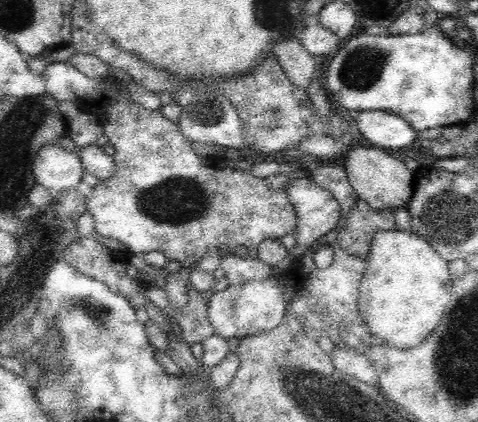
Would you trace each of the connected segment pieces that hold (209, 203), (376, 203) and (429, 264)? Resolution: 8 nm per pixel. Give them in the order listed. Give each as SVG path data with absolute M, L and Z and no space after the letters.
M120 100L120 104L110 104L110 106L108 106L106 109L106 118L104 118L102 125L105 137L108 138L109 144L112 144L116 150L113 155L115 169L110 178L99 181L98 184L95 185L94 191L90 193L90 196L87 196L87 199L85 200L87 211L94 218L95 232L124 243L126 248L128 248L127 250L132 254L142 256L147 252L157 250L164 254L167 261L178 261L182 263L183 266L190 266L193 268L203 260L206 252L211 248L216 248L220 257L224 256L224 254L234 254L238 246L244 246L253 252L263 240L281 239L283 236L286 236L288 232L293 232L297 227L296 211L286 194L290 180L287 181L281 190L275 190L273 187L269 187L264 179L252 175L250 170L242 171L236 169L236 165L230 161L230 159L216 156L209 160L205 160L194 153L194 150L190 147L192 142L180 133L176 122L172 122L162 115L161 109L150 110L140 106L140 104L136 103L134 100L130 102Z
M349 147L349 152L344 160L345 174L359 199L369 204L373 211L384 209L404 208L412 198L415 172L404 164L405 162L388 156L380 148Z
M380 231L374 235L359 286L358 305L368 340L400 350L416 348L434 330L450 303L453 280L449 263L426 239L412 231Z

